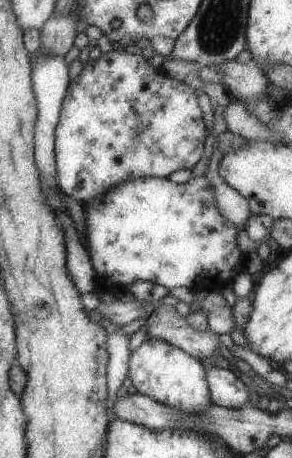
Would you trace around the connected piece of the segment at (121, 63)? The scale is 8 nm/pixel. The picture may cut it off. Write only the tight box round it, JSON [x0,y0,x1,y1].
[57,50,206,207]

